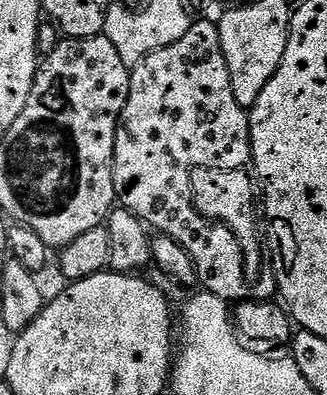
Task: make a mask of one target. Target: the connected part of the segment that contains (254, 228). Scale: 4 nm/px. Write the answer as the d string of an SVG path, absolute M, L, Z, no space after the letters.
M195 167L191 171L191 190L192 204L208 220L220 226L228 227L239 245L243 248L244 269L250 282L259 279L260 274L264 270L262 265L262 248L258 240L258 222L256 220L256 212L254 210L254 186L252 184L253 177L245 169L236 169L227 171L224 168L214 167Z

